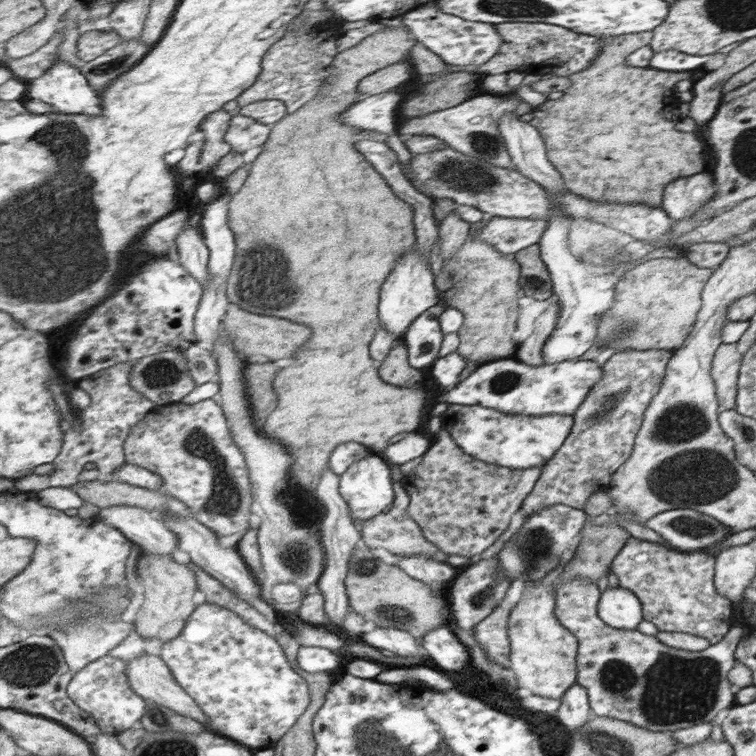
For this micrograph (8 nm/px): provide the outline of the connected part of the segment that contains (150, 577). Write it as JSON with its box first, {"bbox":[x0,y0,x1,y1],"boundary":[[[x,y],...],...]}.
{"bbox":[137,552,204,642],"boundary":[[[142,552],[137,574],[146,590],[142,612],[138,616],[141,636],[160,638],[163,642],[177,640],[194,613],[204,603],[202,585],[198,584],[198,571],[188,564],[176,562],[172,555]]]}

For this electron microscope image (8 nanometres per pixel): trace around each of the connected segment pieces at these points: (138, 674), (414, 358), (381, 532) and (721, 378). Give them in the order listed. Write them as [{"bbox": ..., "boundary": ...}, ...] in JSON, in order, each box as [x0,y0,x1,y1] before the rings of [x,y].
[{"bbox":[129,653,210,727],"boundary":[[[147,653],[137,660],[130,661],[129,674],[130,681],[140,696],[180,715],[195,718],[210,727],[210,716],[178,682],[162,656]]]},{"bbox":[402,304,446,370],"boundary":[[[444,304],[432,306],[422,312],[414,322],[408,326],[402,342],[408,346],[410,364],[418,370],[431,367],[438,358],[443,332],[439,323],[439,316],[446,310]]]},{"bbox":[361,484,449,562],"boundary":[[[400,484],[396,485],[397,498],[393,500],[390,512],[382,512],[378,516],[363,521],[361,538],[368,550],[375,550],[380,554],[396,554],[396,556],[428,556],[438,562],[446,562],[449,553],[438,548],[425,536],[421,526],[408,512],[409,494]]]},{"bbox":[712,343,744,411],"boundary":[[[726,343],[717,348],[712,373],[723,411],[737,408],[737,391],[743,358],[744,354],[737,348],[737,343]]]}]

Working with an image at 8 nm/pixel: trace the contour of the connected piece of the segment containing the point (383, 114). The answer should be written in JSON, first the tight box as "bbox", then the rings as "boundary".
{"bbox":[341,84,406,133],"boundary":[[[405,84],[400,87],[358,100],[341,116],[341,121],[360,130],[391,133],[396,128],[394,114],[406,96]]]}

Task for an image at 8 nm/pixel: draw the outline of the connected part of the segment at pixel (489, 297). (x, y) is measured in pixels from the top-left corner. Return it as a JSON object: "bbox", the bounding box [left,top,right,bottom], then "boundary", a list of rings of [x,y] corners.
{"bbox":[437,219,520,365],"boundary":[[[487,219],[471,224],[468,239],[450,260],[442,260],[437,278],[443,303],[464,315],[464,324],[460,328],[470,328],[470,324],[478,324],[478,320],[486,324],[486,344],[482,344],[478,336],[470,336],[470,340],[466,340],[466,332],[457,332],[459,339],[467,342],[466,346],[459,346],[462,356],[466,362],[474,361],[479,365],[510,357],[516,352],[516,344],[510,336],[518,318],[518,288],[512,292],[512,284],[516,286],[520,282],[520,264],[515,259],[508,260],[506,254],[498,252],[494,245],[476,238],[477,231],[483,228],[485,222]]]}

